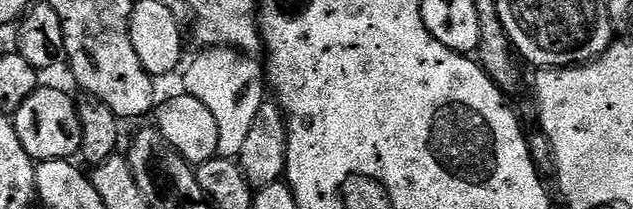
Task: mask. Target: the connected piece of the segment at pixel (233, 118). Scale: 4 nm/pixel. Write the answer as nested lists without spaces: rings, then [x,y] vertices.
[[[229,46],[208,48],[202,53],[190,67],[185,67],[181,89],[212,112],[216,129],[220,132],[217,157],[237,159],[252,124],[256,124],[256,112],[260,112],[263,102],[267,101],[268,75],[257,57],[232,50]]]

